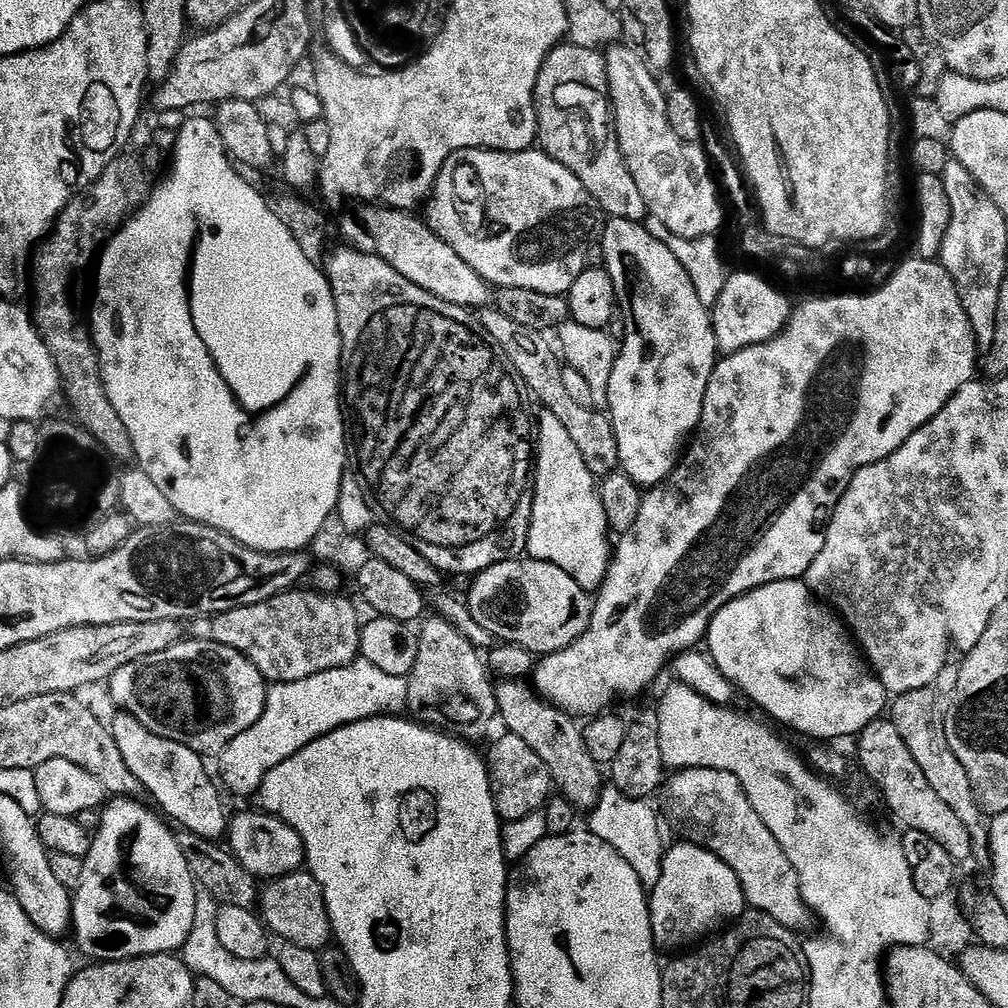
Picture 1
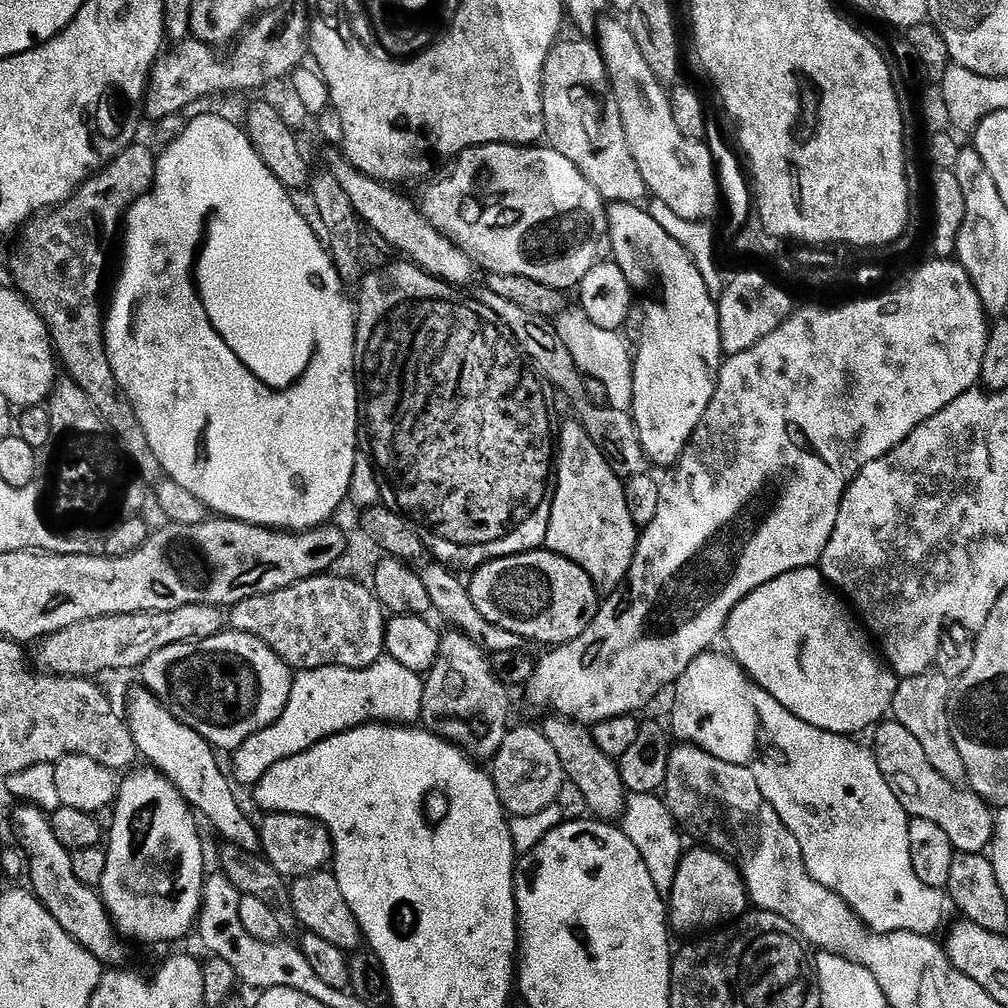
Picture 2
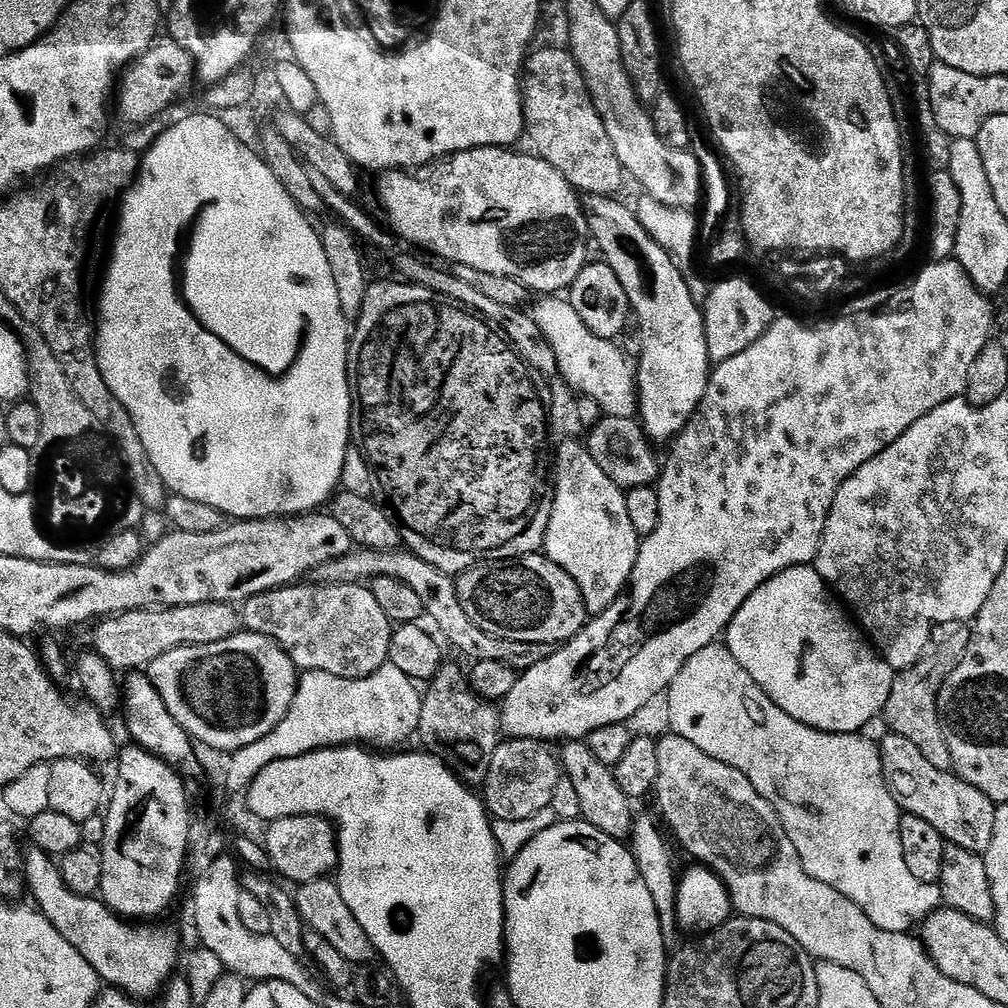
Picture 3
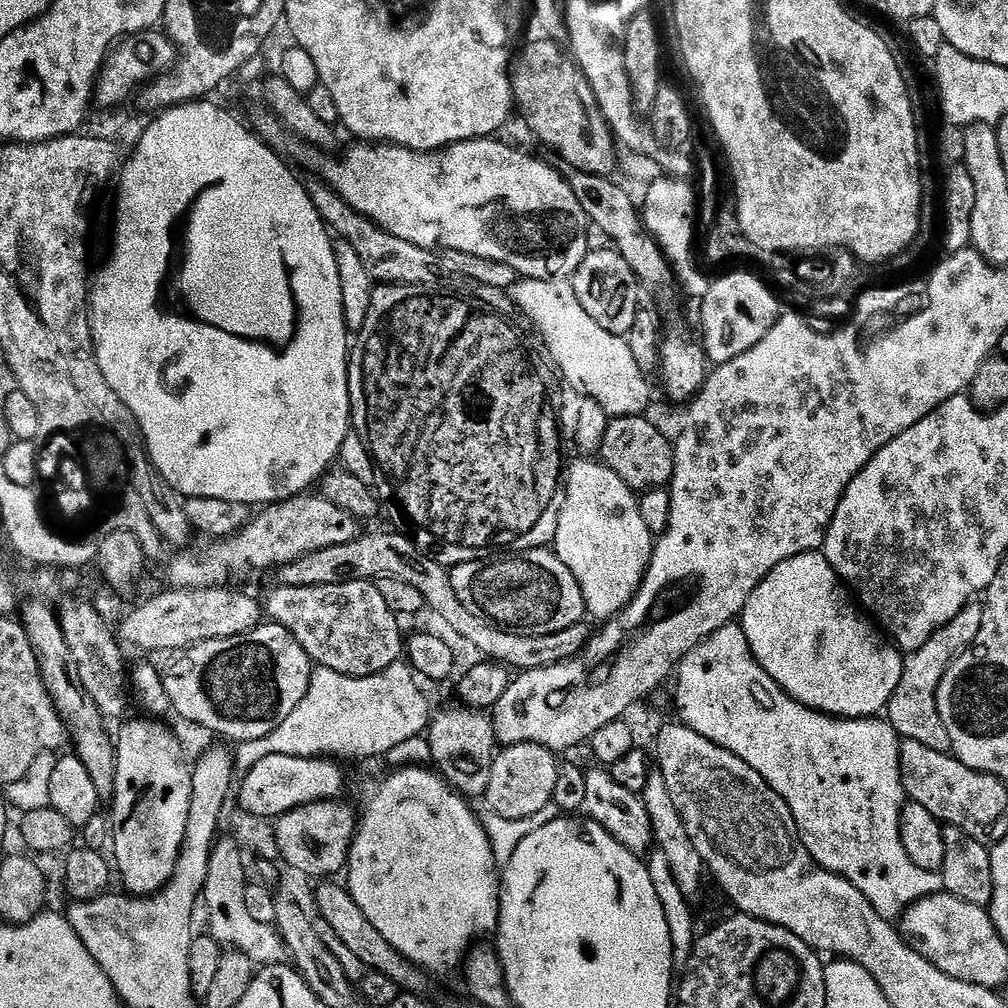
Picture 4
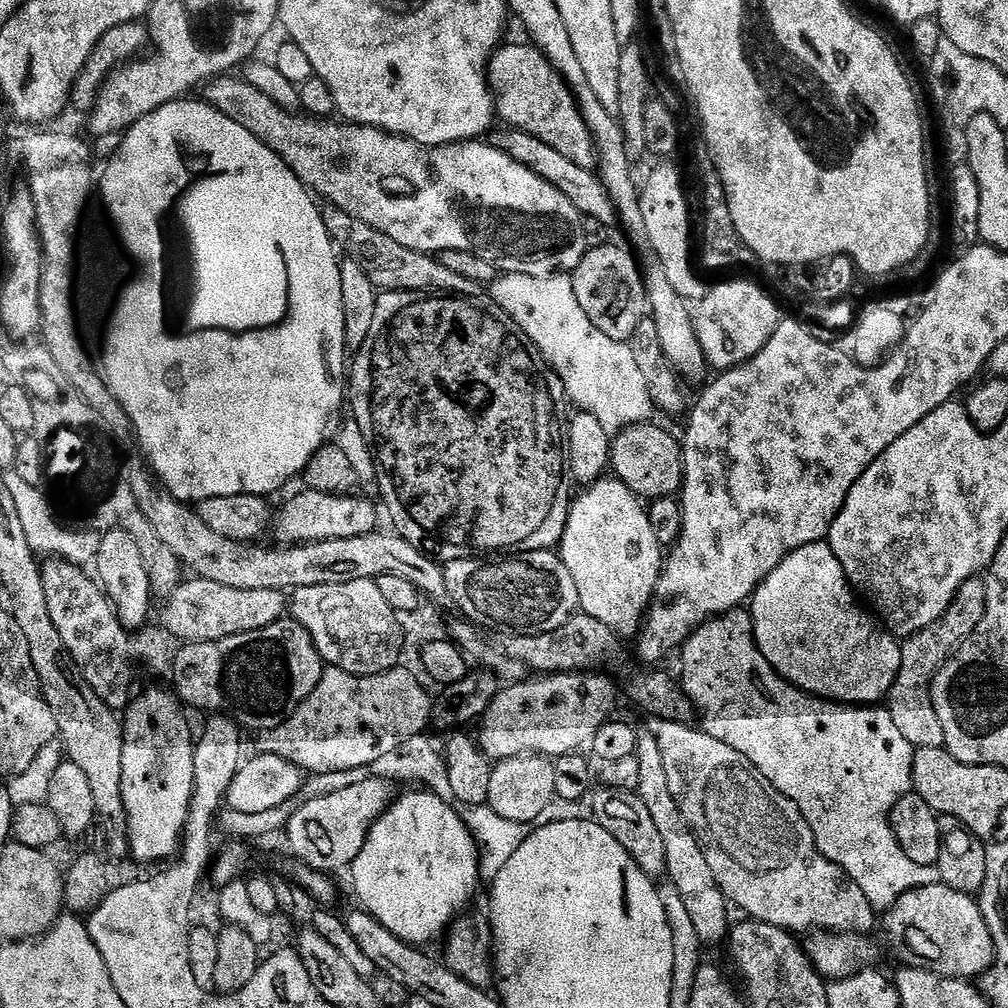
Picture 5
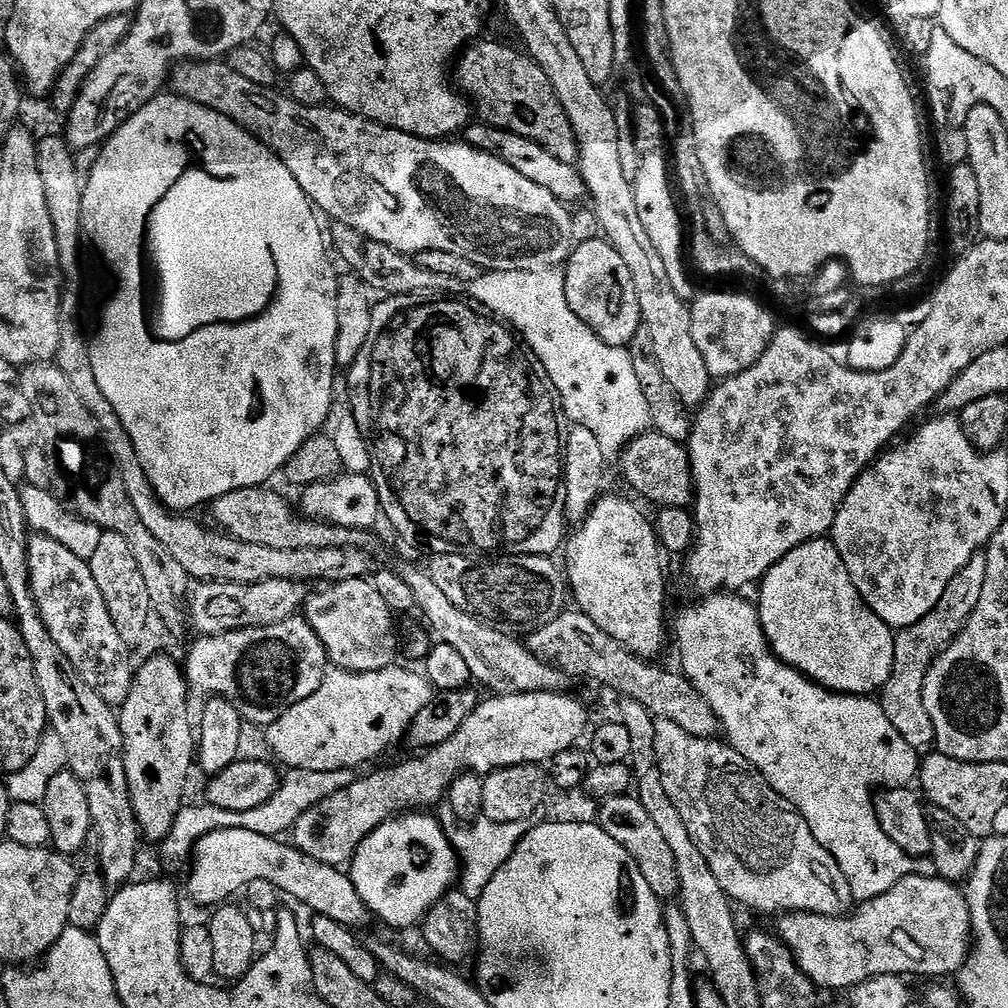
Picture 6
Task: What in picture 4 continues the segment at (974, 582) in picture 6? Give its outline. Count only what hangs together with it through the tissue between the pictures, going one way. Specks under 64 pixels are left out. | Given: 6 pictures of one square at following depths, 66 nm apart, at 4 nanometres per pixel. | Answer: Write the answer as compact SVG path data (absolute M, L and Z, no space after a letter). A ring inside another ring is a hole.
M973 602L966 605L946 626L942 626L916 652L907 653L902 678L898 682L898 690L890 698L886 709L886 719L897 736L922 742L922 746L930 746L935 752L948 752L948 734L943 726L942 718L938 718L936 709L936 691L953 660L965 652L978 638L978 630L982 630L982 614L984 605Z

